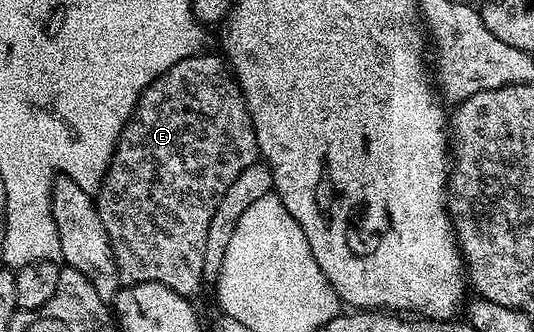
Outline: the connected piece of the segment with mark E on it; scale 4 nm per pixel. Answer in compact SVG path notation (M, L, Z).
M197 54L170 66L170 70L166 70L154 83L146 86L146 90L140 96L132 116L124 123L124 129L120 135L120 140L116 143L112 161L108 163L108 168L104 171L104 180L100 183L94 196L98 218L102 218L102 226L106 226L106 234L112 247L112 257L116 260L116 271L121 281L127 282L129 285L154 282L174 290L179 296L185 298L195 297L194 294L199 290L200 282L202 283L205 279L203 262L205 261L206 234L210 227L210 220L218 209L223 194L233 185L234 180L238 178L238 174L241 174L242 170L246 170L247 167L257 163L258 160L252 119L244 101L244 93L241 92L240 85L236 83L232 69L228 67L228 61L220 54L216 54L216 56L204 55Z

